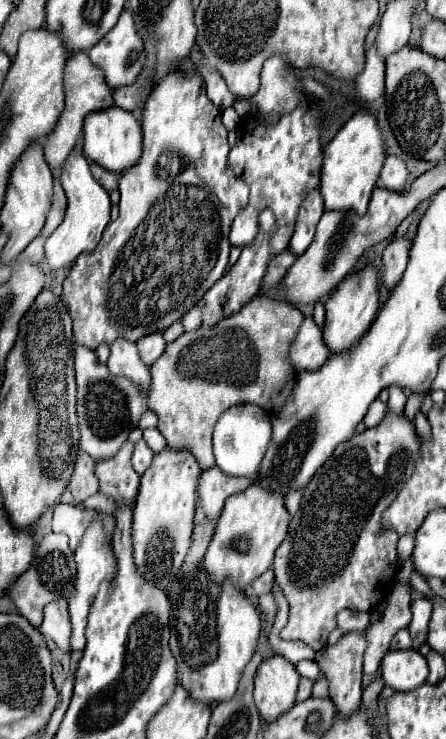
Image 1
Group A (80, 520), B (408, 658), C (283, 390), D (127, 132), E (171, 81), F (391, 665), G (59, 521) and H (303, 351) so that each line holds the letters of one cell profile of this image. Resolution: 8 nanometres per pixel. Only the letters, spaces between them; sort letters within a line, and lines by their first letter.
A G
B F
C
D
E
H

